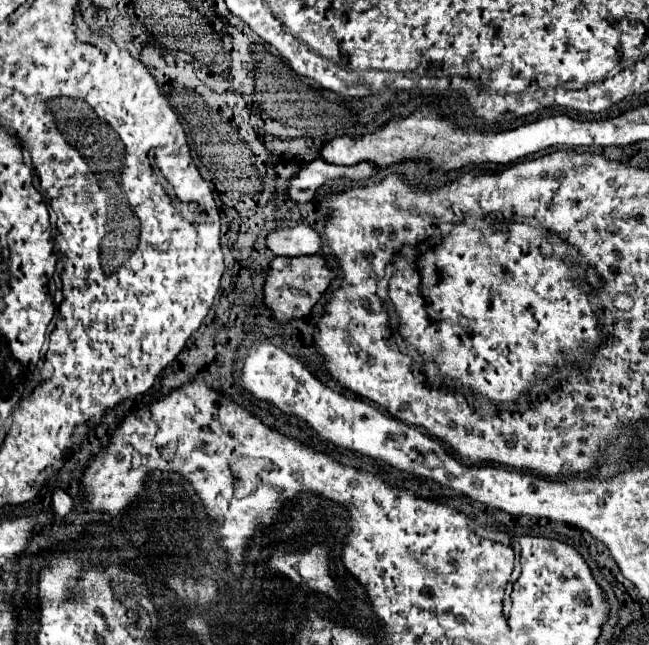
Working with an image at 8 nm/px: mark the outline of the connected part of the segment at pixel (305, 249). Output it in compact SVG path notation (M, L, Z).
M297 224L293 228L277 228L267 234L265 242L275 256L317 254L317 250L321 248L321 236L307 224Z

